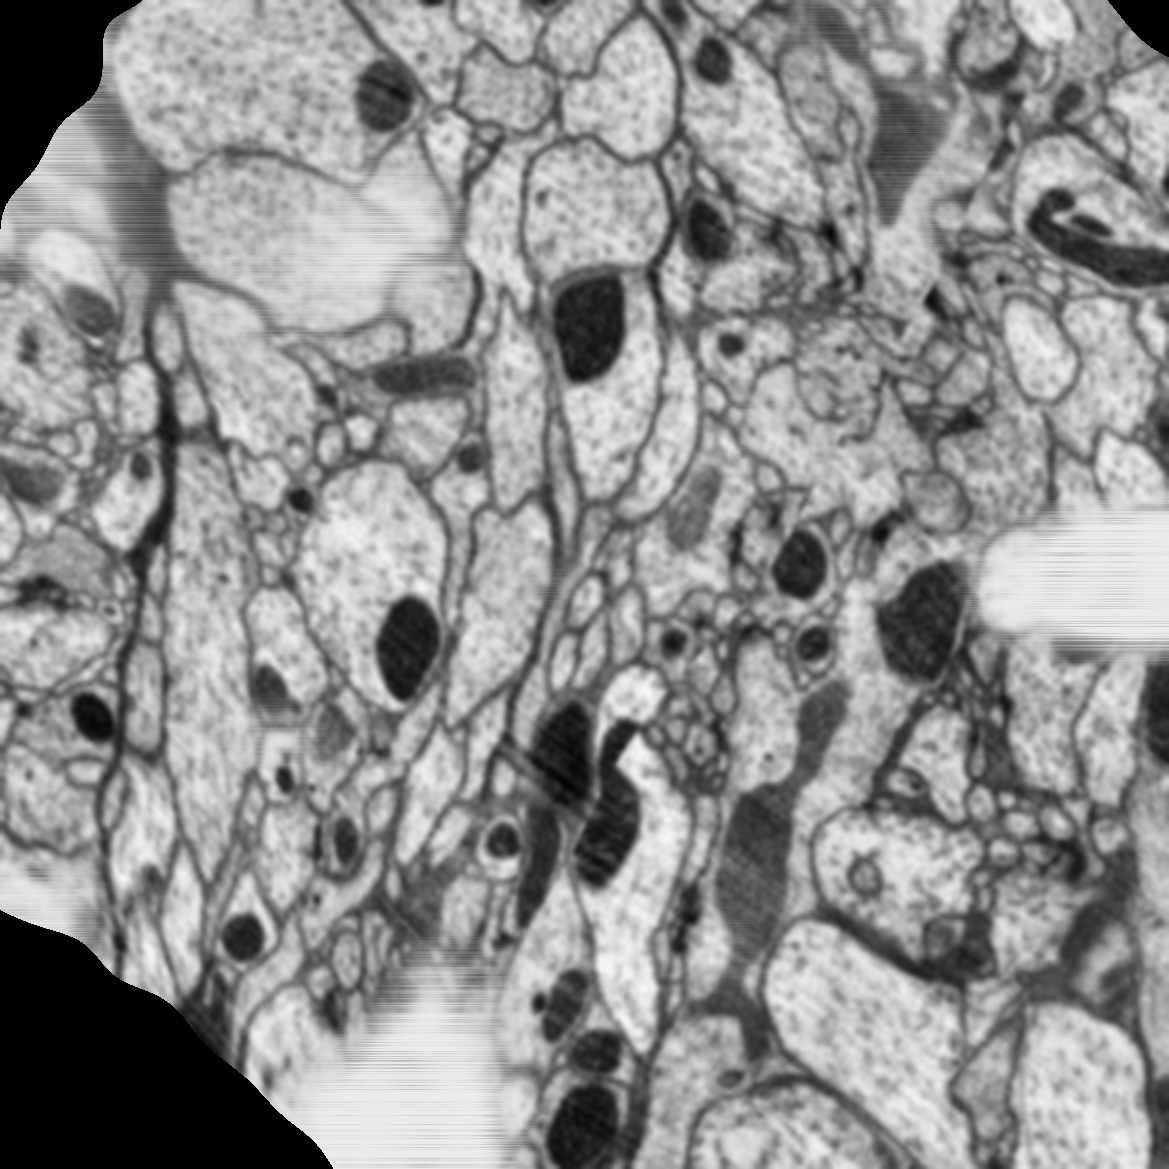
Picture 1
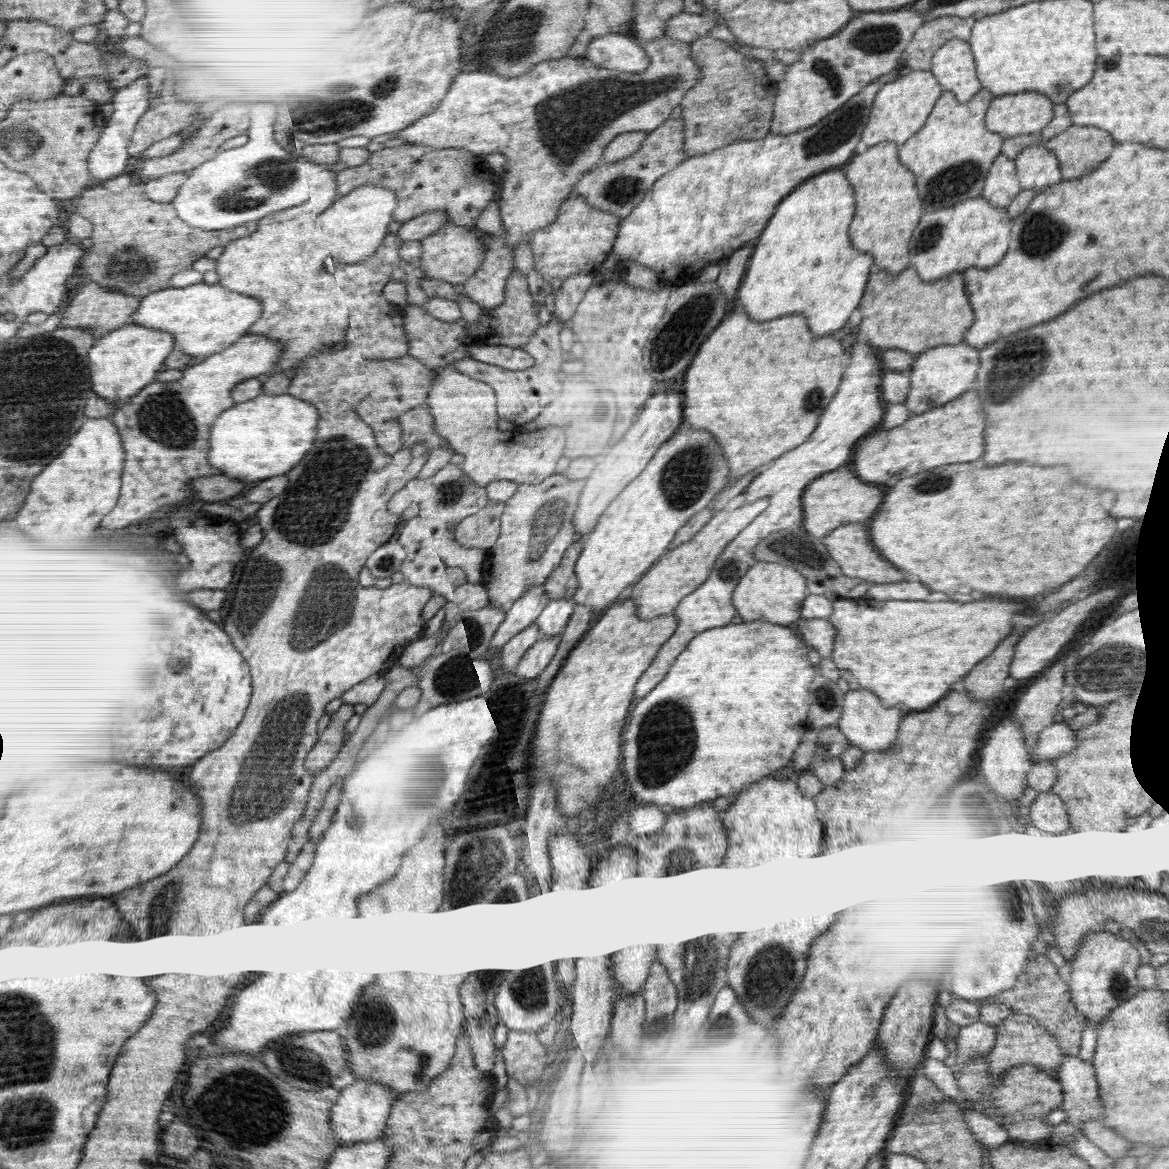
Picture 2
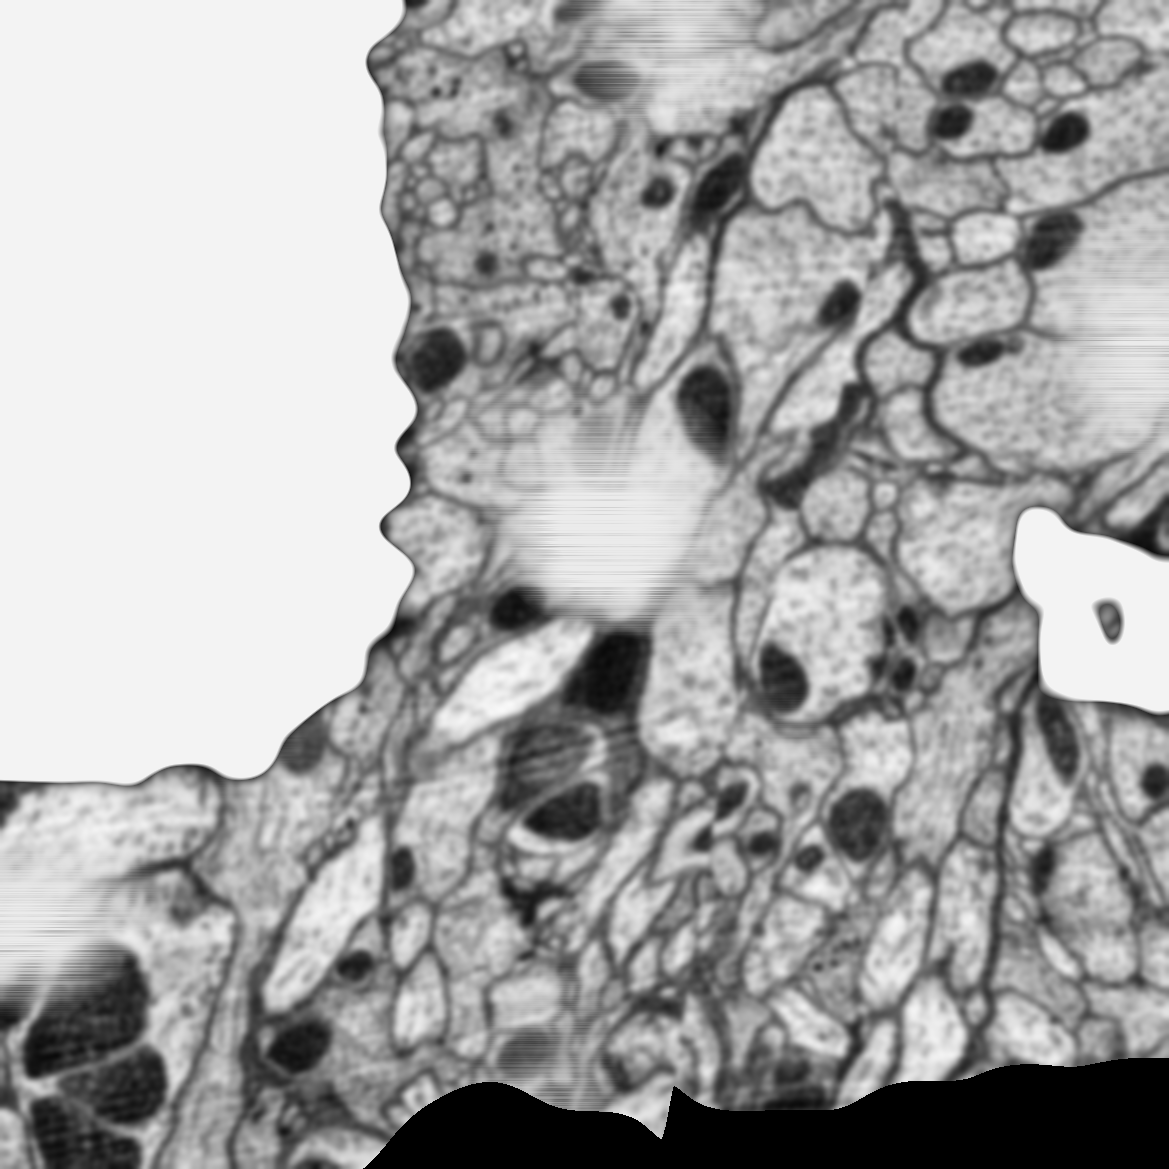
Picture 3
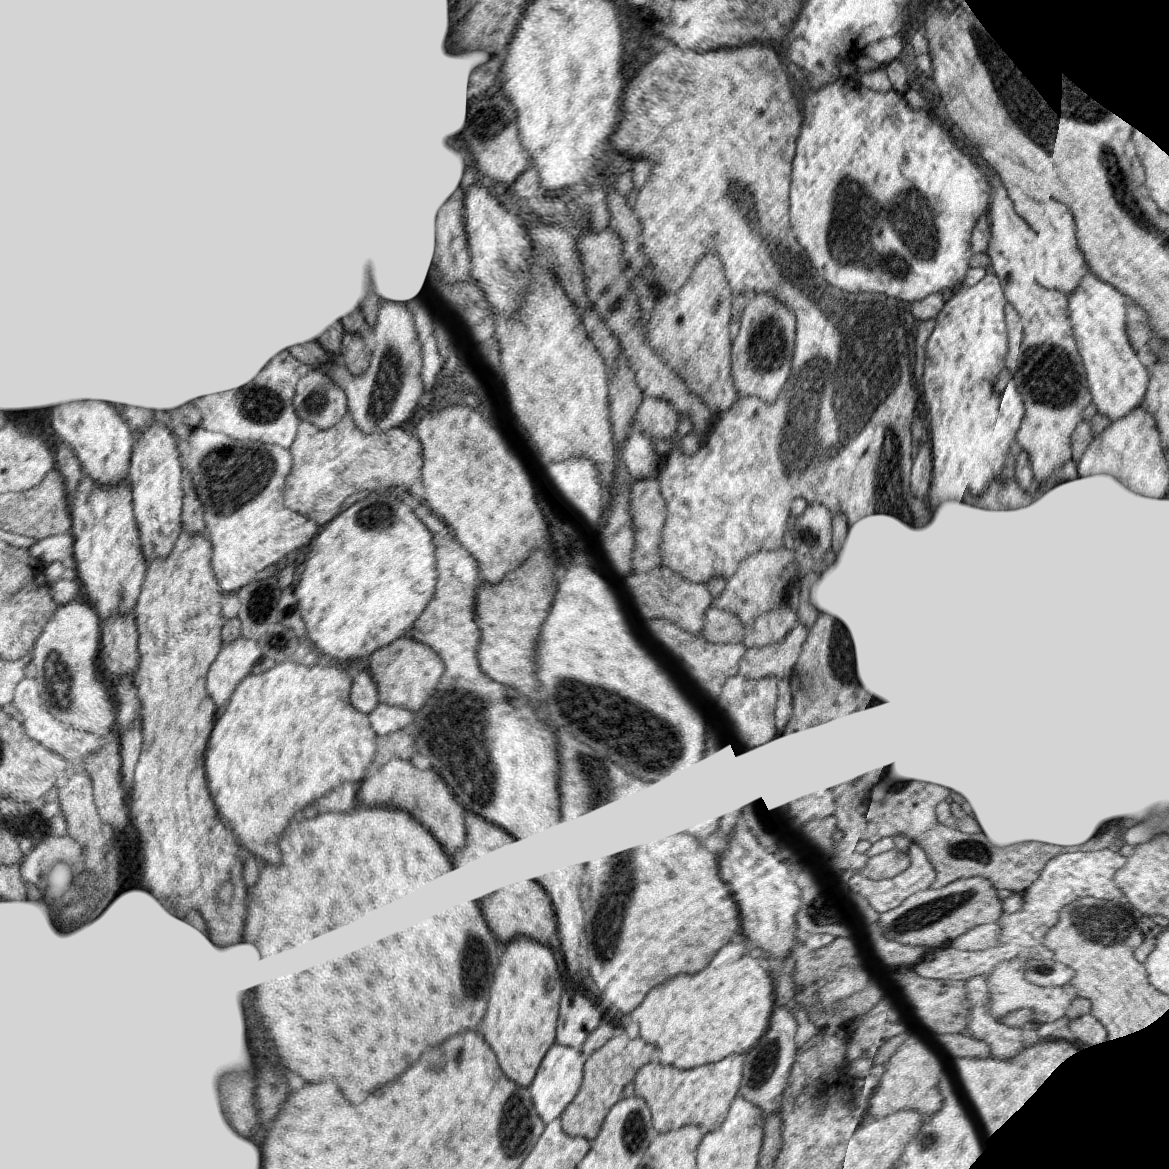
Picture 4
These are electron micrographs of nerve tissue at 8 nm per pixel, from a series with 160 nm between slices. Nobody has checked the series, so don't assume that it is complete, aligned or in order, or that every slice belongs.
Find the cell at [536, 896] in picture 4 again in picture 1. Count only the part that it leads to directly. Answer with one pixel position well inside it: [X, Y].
[438, 299]

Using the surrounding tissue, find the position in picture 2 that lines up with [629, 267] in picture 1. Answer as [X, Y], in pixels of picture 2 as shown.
[705, 409]

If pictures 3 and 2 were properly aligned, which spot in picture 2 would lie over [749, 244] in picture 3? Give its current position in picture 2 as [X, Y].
[724, 364]

